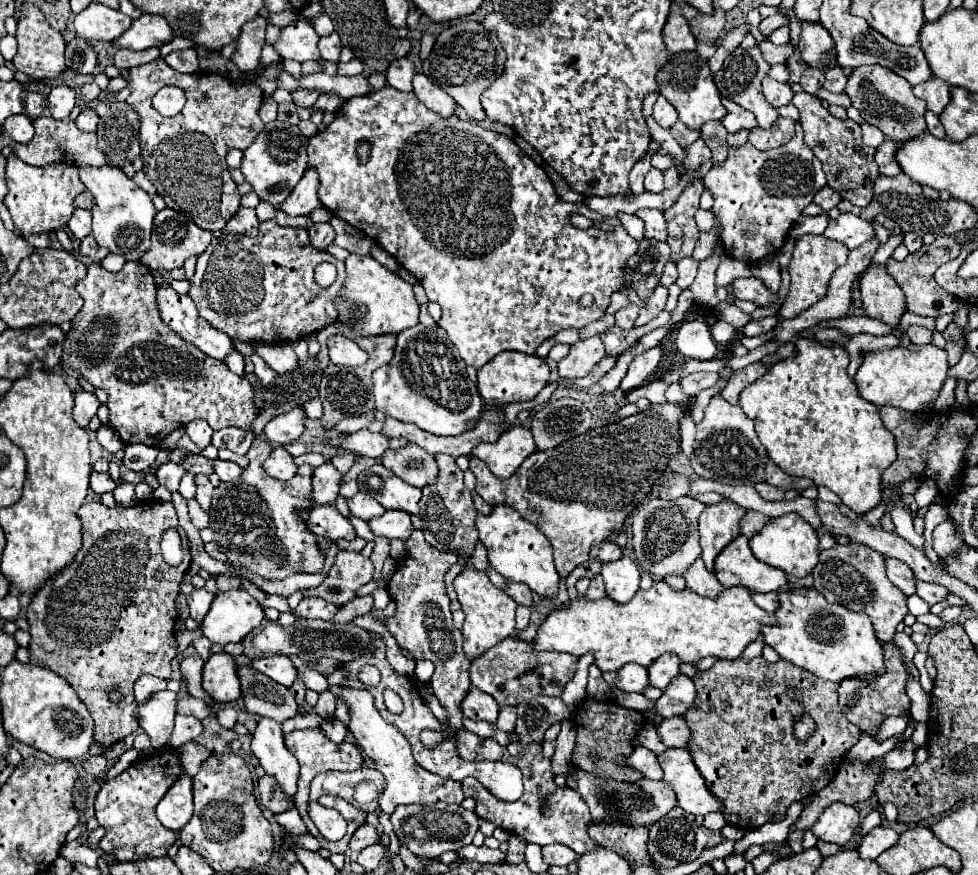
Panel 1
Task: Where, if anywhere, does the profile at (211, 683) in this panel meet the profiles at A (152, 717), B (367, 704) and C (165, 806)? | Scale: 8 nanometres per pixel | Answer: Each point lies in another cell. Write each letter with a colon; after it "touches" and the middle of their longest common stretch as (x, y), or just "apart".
A: apart
B: apart
C: apart

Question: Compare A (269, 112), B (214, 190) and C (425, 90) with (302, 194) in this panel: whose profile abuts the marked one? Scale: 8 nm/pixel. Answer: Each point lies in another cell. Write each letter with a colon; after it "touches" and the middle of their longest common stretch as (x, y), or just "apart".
A: apart
B: apart
C: apart

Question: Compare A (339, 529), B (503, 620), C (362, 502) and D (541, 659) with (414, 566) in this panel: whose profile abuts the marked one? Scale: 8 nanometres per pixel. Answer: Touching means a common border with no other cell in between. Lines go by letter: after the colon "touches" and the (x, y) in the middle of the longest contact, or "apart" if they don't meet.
A: apart
B: touches (462, 647)
C: apart
D: touches (468, 674)

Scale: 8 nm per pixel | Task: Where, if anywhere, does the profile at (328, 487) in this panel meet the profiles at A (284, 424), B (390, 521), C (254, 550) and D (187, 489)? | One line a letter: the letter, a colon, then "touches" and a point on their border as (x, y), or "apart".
A: apart
B: apart
C: touches (312, 487)
D: apart

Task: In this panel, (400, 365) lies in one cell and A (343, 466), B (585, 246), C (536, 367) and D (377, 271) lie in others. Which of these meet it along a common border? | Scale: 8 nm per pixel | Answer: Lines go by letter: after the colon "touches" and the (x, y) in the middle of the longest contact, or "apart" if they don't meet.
A: apart
B: touches (452, 343)
C: touches (479, 394)
D: touches (407, 328)

